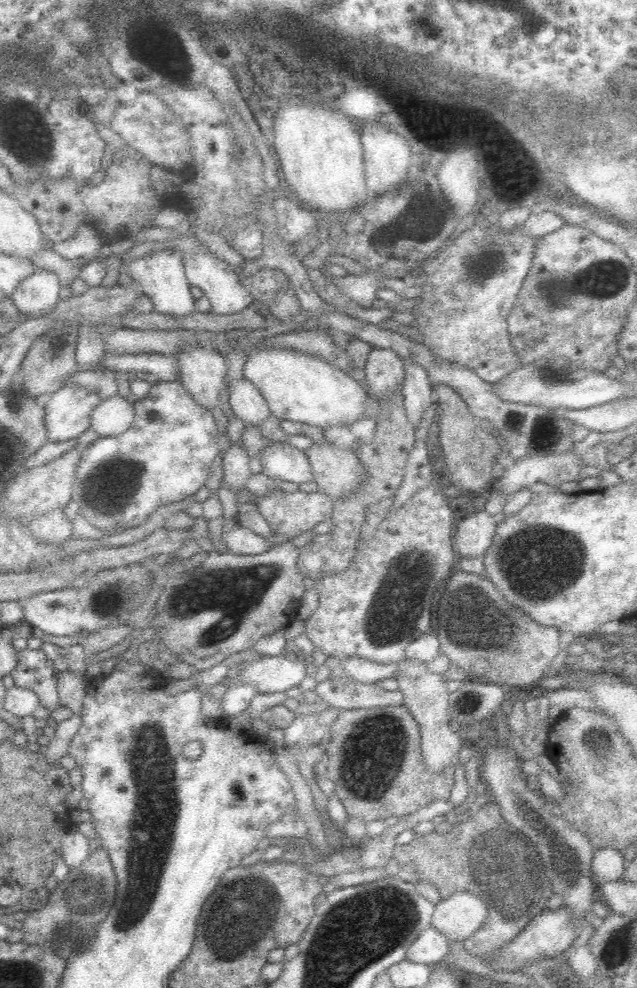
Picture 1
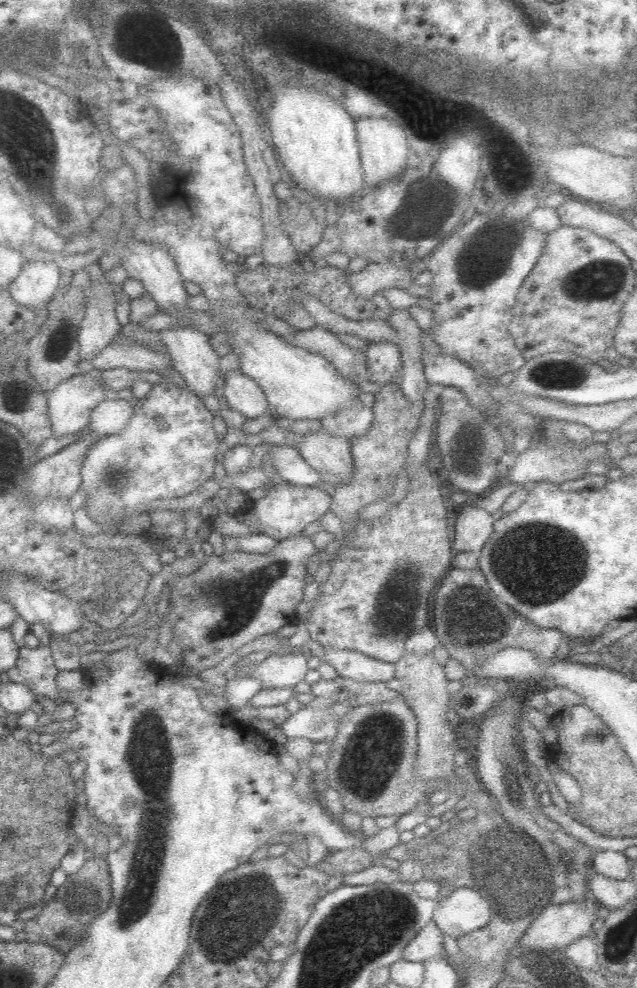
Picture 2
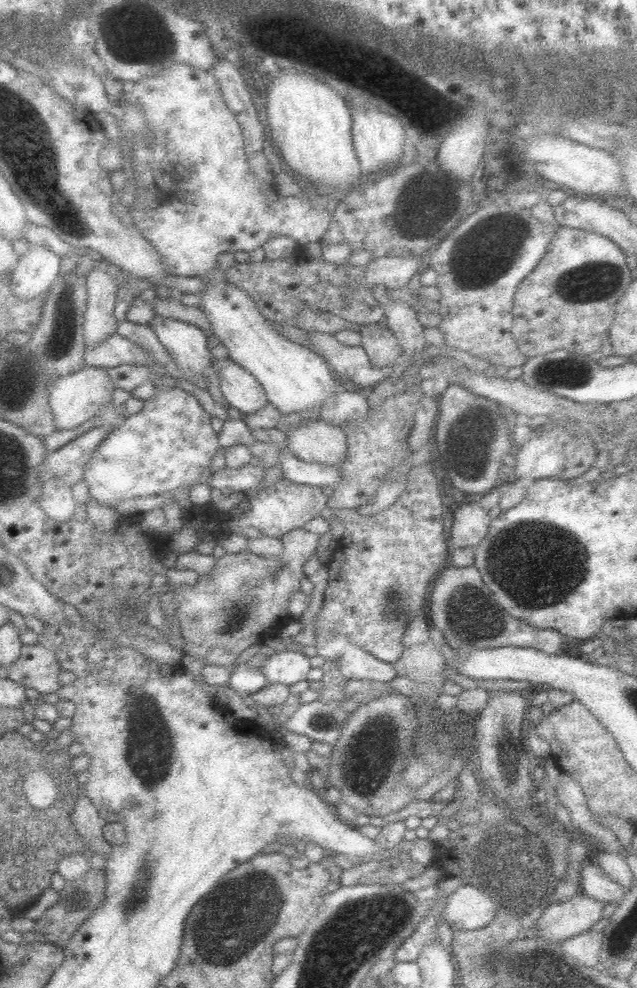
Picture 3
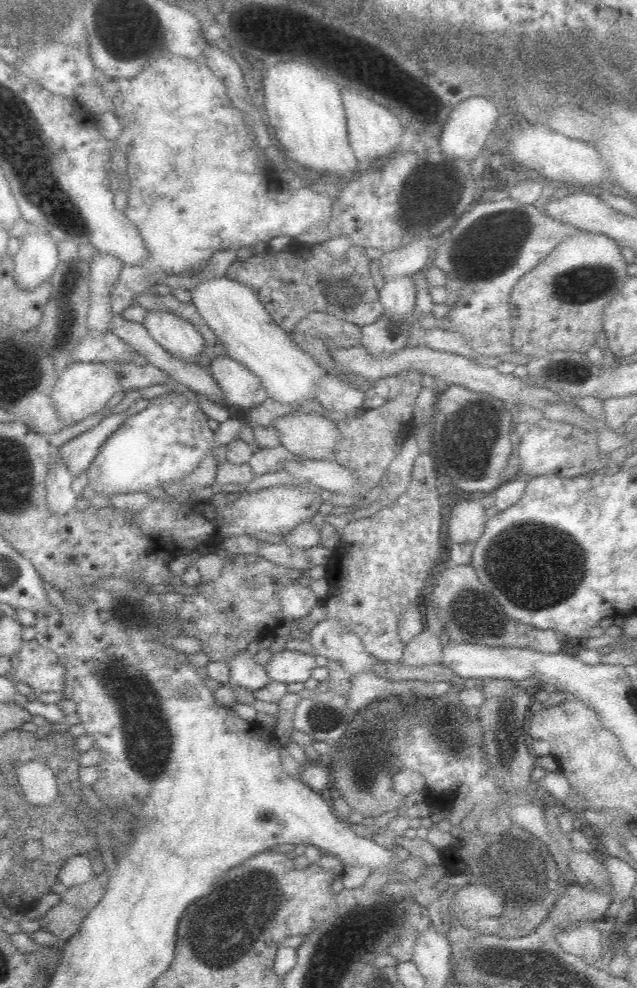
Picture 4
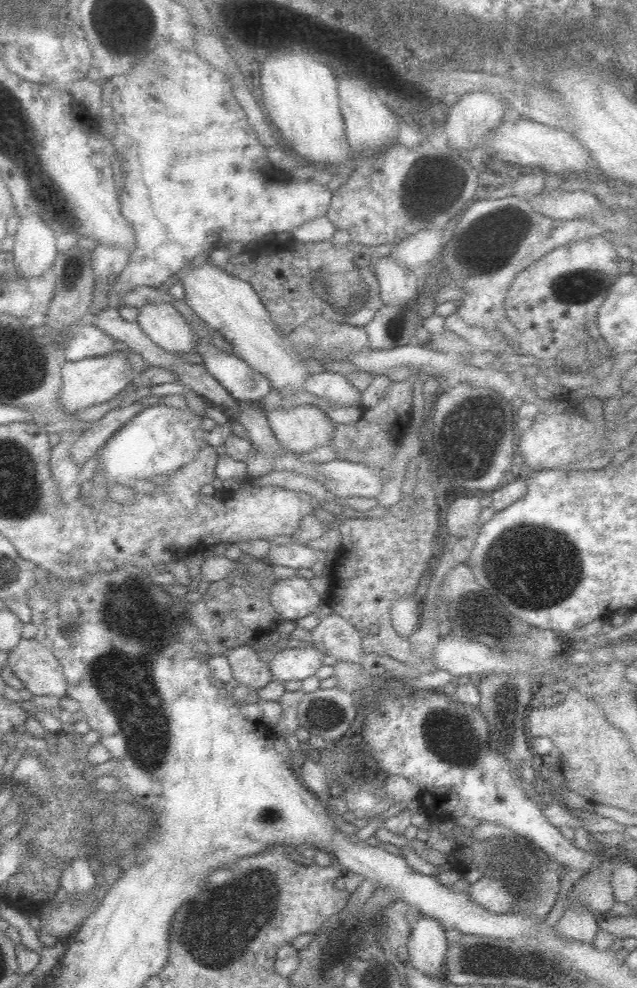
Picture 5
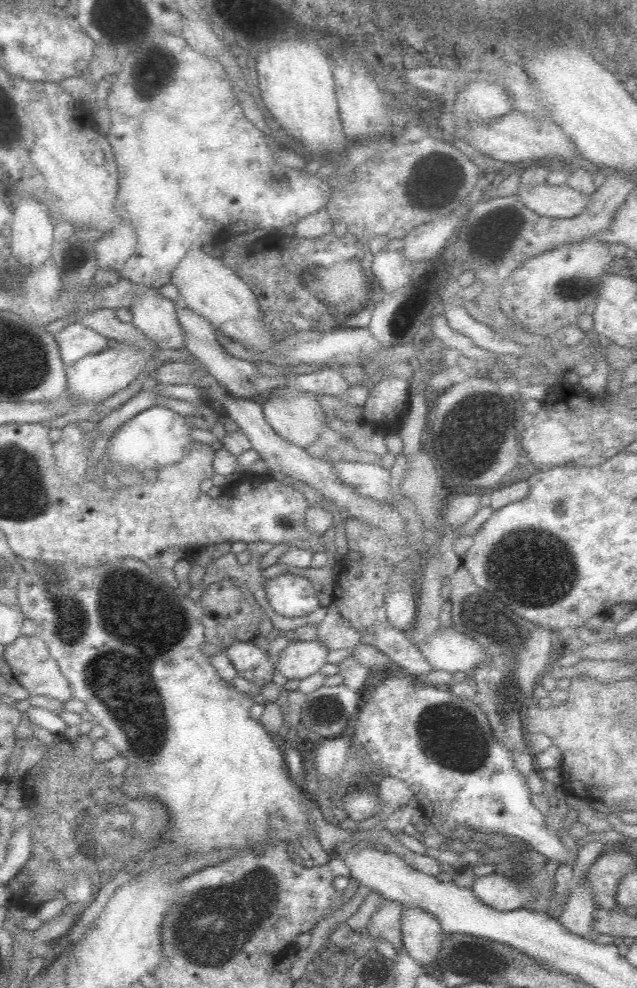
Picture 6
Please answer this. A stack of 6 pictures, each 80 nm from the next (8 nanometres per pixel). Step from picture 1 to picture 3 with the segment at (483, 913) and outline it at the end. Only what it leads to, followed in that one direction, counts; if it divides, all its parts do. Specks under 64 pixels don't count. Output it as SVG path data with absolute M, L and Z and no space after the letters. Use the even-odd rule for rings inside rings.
M463 885L445 899L442 920L457 932L469 932L493 922L497 913L494 899L476 886Z

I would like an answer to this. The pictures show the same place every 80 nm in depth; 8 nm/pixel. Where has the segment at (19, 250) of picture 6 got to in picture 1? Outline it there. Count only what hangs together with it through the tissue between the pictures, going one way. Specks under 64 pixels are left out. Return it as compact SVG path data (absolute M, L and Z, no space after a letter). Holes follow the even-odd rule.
M36 270L22 280L22 284L14 290L10 298L14 300L18 310L34 317L49 312L55 306L61 298L61 288L62 284L58 282L58 276L54 272Z

